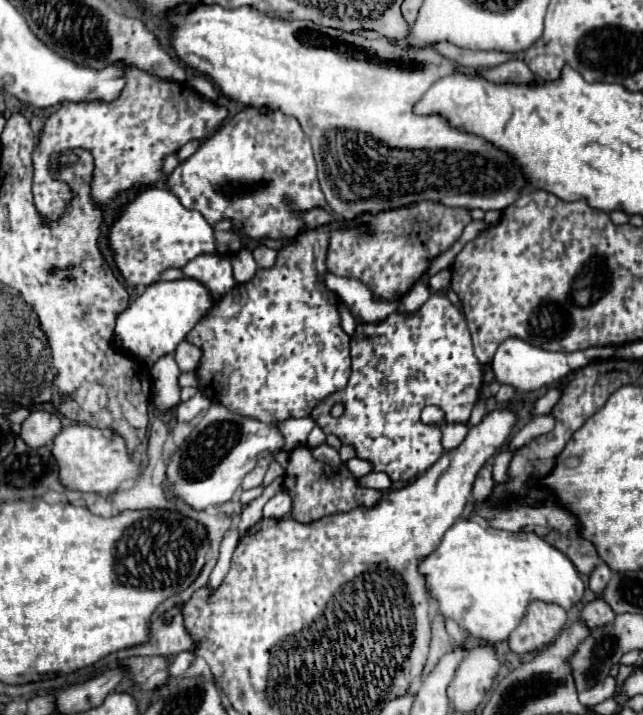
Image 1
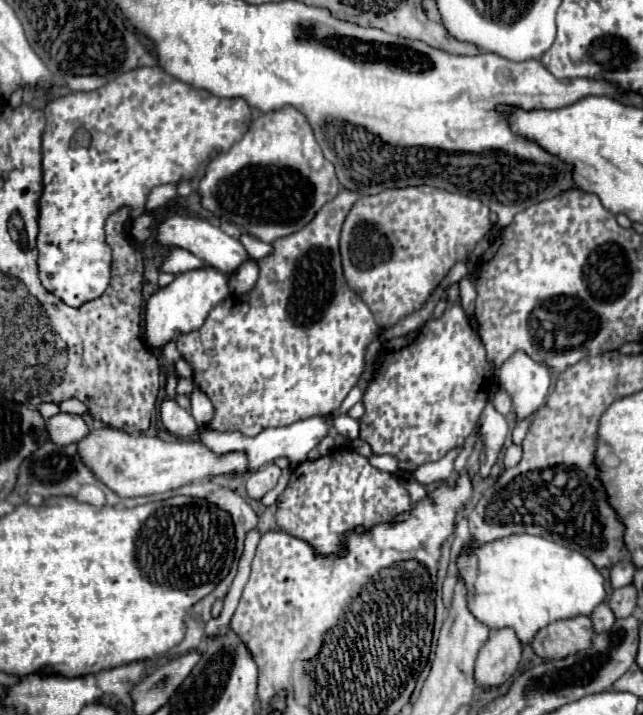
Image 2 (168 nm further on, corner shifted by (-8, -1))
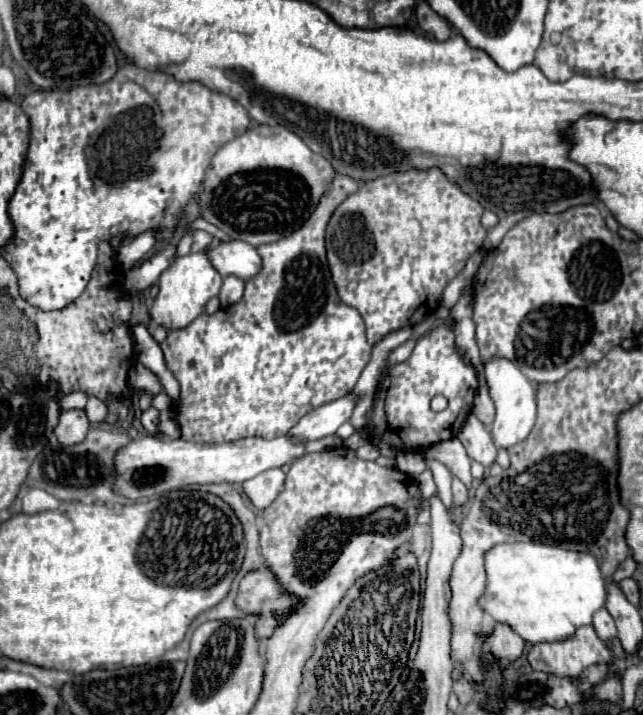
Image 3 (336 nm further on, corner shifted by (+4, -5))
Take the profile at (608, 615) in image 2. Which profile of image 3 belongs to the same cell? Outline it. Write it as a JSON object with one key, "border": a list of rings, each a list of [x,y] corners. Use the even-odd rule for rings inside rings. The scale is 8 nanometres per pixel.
{"border":[[[600,608],[596,614],[594,614],[594,620],[592,620],[592,626],[598,634],[600,640],[612,640],[616,636],[616,624],[612,620],[612,616],[608,614],[606,608]]]}

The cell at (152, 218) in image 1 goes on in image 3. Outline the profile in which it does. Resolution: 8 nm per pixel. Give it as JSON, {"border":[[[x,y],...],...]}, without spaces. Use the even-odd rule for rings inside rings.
{"border":[[[242,240],[222,242],[216,248],[208,250],[212,266],[226,278],[230,274],[248,280],[260,270],[260,256],[254,246]]]}

